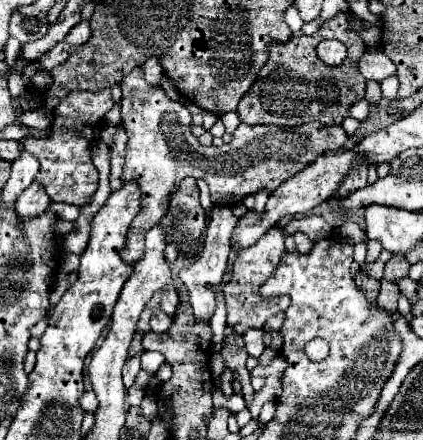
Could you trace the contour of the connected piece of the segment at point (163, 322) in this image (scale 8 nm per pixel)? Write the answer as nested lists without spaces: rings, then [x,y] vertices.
[[[159,309],[153,313],[153,317],[151,317],[151,331],[153,333],[165,333],[169,327],[171,327],[171,317],[167,317],[165,313],[161,313]]]

